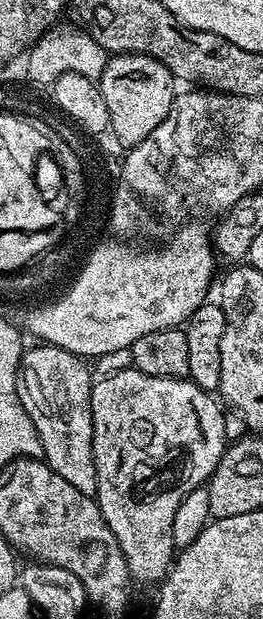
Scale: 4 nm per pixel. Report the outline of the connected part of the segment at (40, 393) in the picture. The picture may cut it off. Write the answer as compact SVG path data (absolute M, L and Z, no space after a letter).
M50 344L36 346L27 348L19 363L18 400L41 439L44 461L68 484L93 496L98 487L92 453L91 389L94 379L81 356Z

